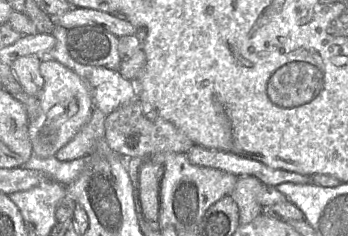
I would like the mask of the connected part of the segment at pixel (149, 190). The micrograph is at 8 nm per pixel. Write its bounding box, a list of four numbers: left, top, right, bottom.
[139,162,164,220]

